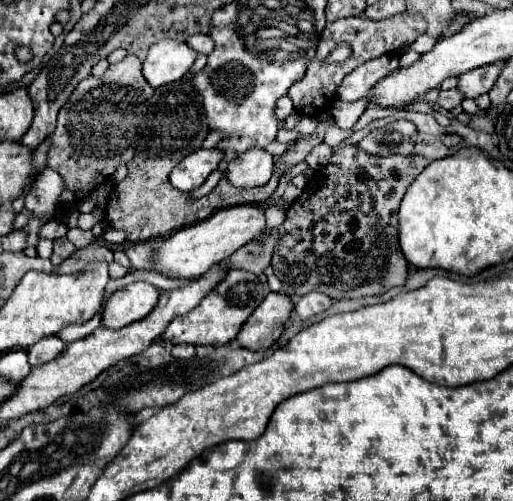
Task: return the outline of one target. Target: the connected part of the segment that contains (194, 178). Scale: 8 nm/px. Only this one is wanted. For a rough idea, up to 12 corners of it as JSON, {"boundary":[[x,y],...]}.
{"boundary":[[217,148],[185,156],[169,182],[181,192],[199,188],[217,168]]}

